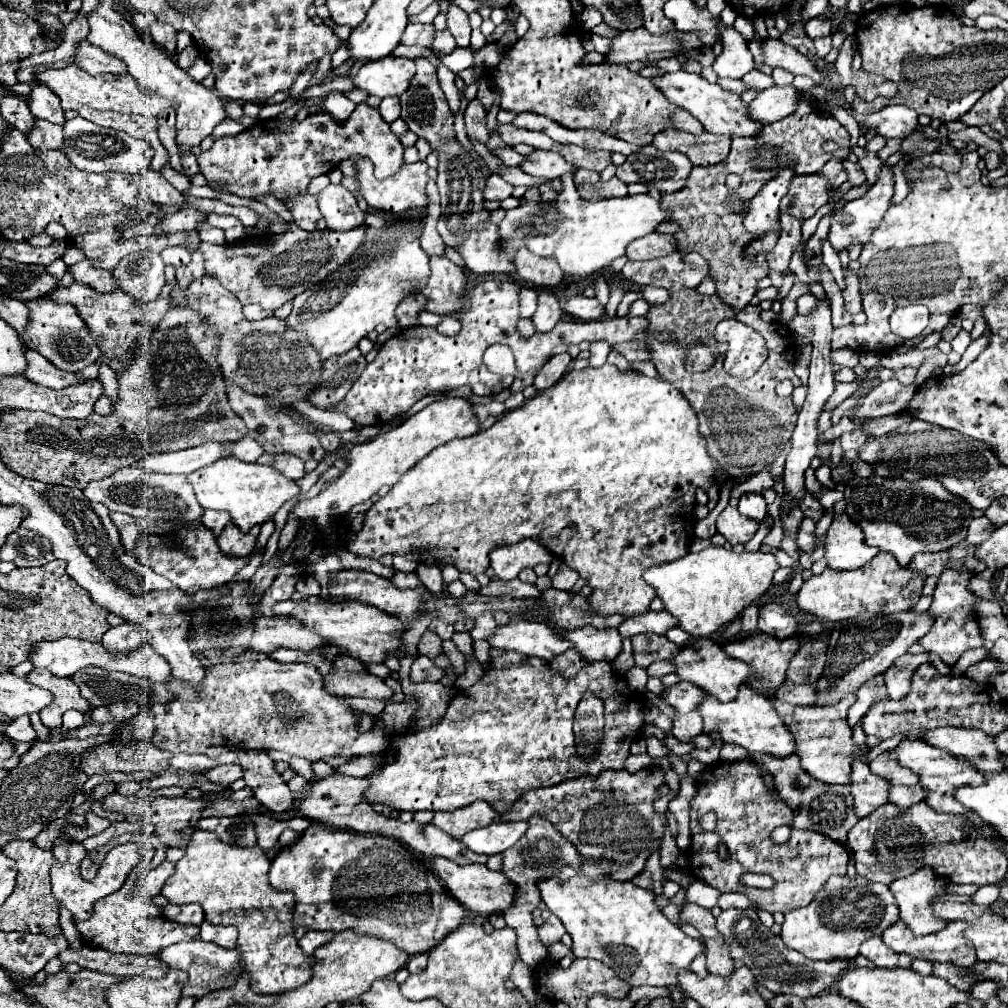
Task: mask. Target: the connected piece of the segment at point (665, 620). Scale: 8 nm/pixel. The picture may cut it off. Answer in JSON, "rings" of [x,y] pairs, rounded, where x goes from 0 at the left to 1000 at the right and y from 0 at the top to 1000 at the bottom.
{"rings":[[[643,606],[643,608],[637,608],[637,610],[627,610],[623,612],[615,622],[615,630],[617,632],[627,632],[627,630],[633,630],[633,628],[653,628],[653,630],[659,630],[665,622],[671,622],[665,620],[667,616],[667,610],[663,610],[663,606]]]}

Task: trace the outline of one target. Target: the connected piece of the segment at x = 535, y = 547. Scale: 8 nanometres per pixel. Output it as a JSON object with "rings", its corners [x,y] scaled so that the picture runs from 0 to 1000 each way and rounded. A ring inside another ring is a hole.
{"rings":[[[522,535],[512,541],[494,543],[486,549],[486,561],[494,574],[506,576],[512,574],[520,563],[532,563],[536,559],[548,559],[552,553],[540,545],[536,539]]]}

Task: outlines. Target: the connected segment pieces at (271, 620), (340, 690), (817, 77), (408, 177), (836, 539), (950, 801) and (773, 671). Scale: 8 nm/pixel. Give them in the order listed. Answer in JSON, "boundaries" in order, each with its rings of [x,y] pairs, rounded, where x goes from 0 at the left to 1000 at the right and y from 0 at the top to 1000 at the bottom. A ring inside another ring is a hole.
{"boundaries":[[[[280,610],[260,612],[256,614],[256,622],[252,626],[248,644],[268,650],[270,646],[286,642],[286,644],[315,644],[321,642],[321,634],[317,630],[310,630],[310,626],[298,622],[292,614],[282,614]]],[[[349,652],[331,654],[331,666],[325,668],[321,676],[323,686],[337,691],[371,691],[385,695],[389,689],[377,672],[365,668],[361,660]]],[[[764,39],[764,41],[756,43],[756,49],[758,49],[760,64],[780,68],[786,74],[800,74],[808,82],[815,82],[815,78],[817,78],[815,70],[812,70],[812,66],[806,63],[806,59],[802,55],[796,55],[788,47],[778,45],[774,39]]],[[[355,158],[353,160],[355,166],[355,180],[357,180],[357,191],[359,195],[365,199],[367,205],[377,207],[377,209],[389,209],[389,213],[401,213],[401,211],[409,211],[409,205],[415,205],[415,211],[421,211],[421,203],[423,203],[423,180],[425,180],[425,164],[421,160],[413,160],[413,162],[401,162],[397,166],[397,170],[389,176],[385,176],[383,180],[375,180],[371,176],[371,168],[369,168],[369,160],[365,158]]],[[[831,497],[827,503],[827,517],[819,533],[819,555],[823,564],[853,564],[857,559],[865,557],[873,547],[857,539],[853,523],[841,515],[837,507],[839,499]]],[[[893,735],[893,739],[887,743],[887,747],[891,749],[891,757],[895,761],[901,761],[913,769],[913,779],[917,783],[921,783],[919,797],[923,801],[927,801],[931,807],[944,807],[944,809],[966,807],[966,805],[960,805],[960,801],[956,801],[954,797],[950,797],[944,789],[944,785],[948,781],[954,781],[956,777],[960,777],[964,781],[968,777],[976,777],[976,769],[968,761],[960,759],[958,753],[948,753],[946,749],[940,749],[940,745],[933,745],[917,735]]],[[[764,630],[738,632],[718,640],[718,646],[722,650],[746,660],[752,666],[752,670],[758,672],[746,678],[746,684],[754,688],[770,684],[774,682],[774,678],[778,678],[782,658],[792,644],[794,644],[794,632],[766,634]]]]}

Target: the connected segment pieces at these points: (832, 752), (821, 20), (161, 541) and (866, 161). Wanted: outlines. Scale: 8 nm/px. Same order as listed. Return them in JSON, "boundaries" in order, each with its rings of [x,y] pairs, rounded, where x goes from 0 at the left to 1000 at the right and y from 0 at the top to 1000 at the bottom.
{"boundaries":[[[[843,689],[835,693],[831,699],[825,701],[792,701],[782,699],[776,695],[770,695],[771,707],[784,721],[790,739],[792,739],[792,751],[796,753],[796,761],[812,775],[815,777],[843,777],[843,765],[845,765],[845,753],[859,753],[863,747],[863,739],[849,739],[845,733],[845,723],[841,719],[841,703],[847,699],[849,689]]],[[[819,15],[808,17],[800,23],[800,35],[804,39],[812,39],[812,37],[821,37],[825,35],[825,19]]],[[[111,509],[109,511],[113,521],[117,523],[119,531],[121,531],[121,539],[125,543],[125,549],[129,551],[135,551],[143,561],[151,563],[155,568],[159,568],[161,572],[169,574],[179,586],[185,586],[185,588],[194,588],[198,584],[212,584],[212,582],[218,582],[222,580],[224,576],[228,576],[244,559],[248,553],[240,553],[240,555],[228,555],[224,553],[216,541],[214,541],[214,535],[212,535],[212,529],[208,525],[179,525],[177,529],[169,529],[169,531],[153,531],[153,533],[147,533],[145,539],[147,539],[147,549],[141,551],[137,547],[137,543],[127,537],[127,523],[129,523],[129,517],[137,519],[137,515],[129,513],[129,511],[123,511],[123,509]]],[[[847,145],[846,152],[851,154],[851,162],[855,164],[857,172],[859,172],[859,182],[861,186],[865,186],[865,182],[869,182],[869,178],[873,176],[873,166],[875,166],[875,160],[871,158],[869,152],[863,152],[859,150],[857,146]]]]}

